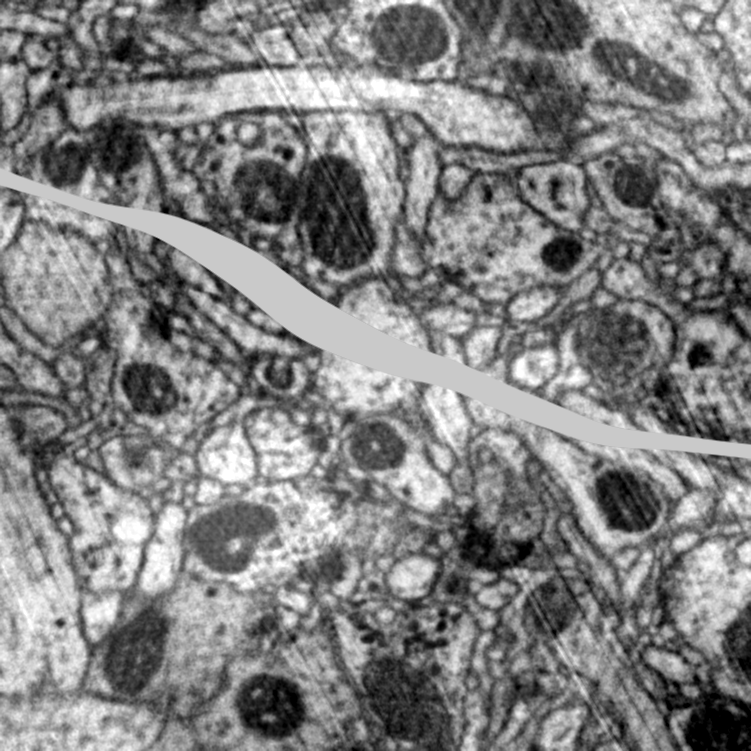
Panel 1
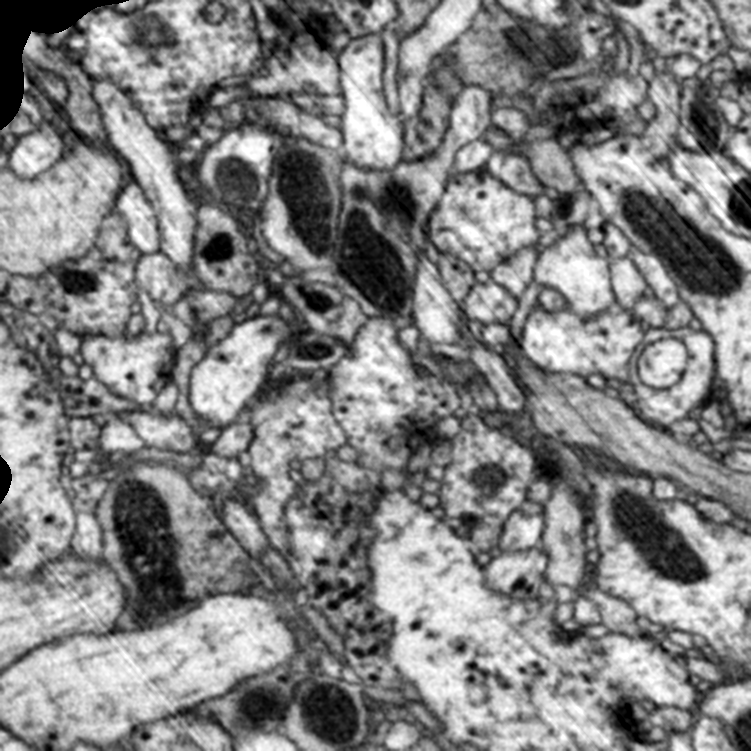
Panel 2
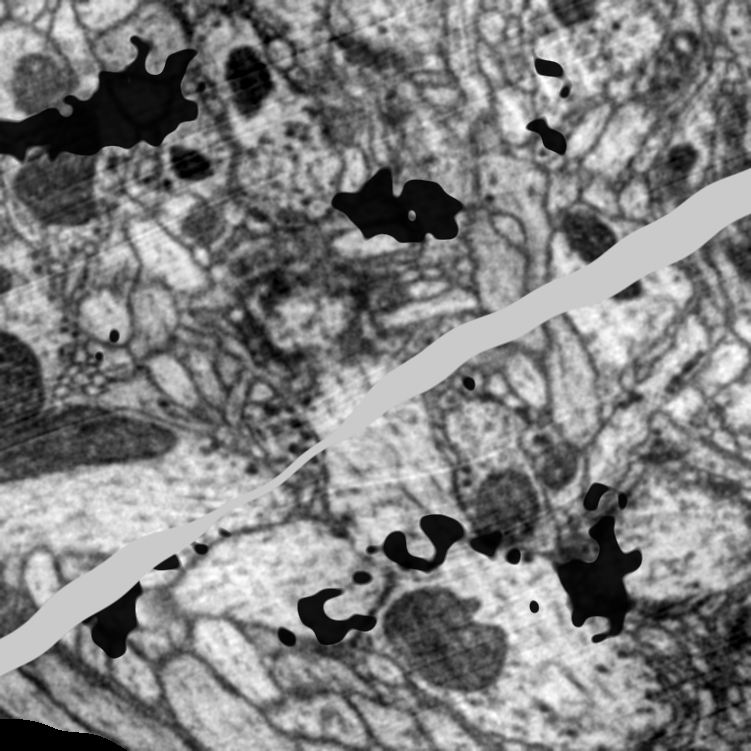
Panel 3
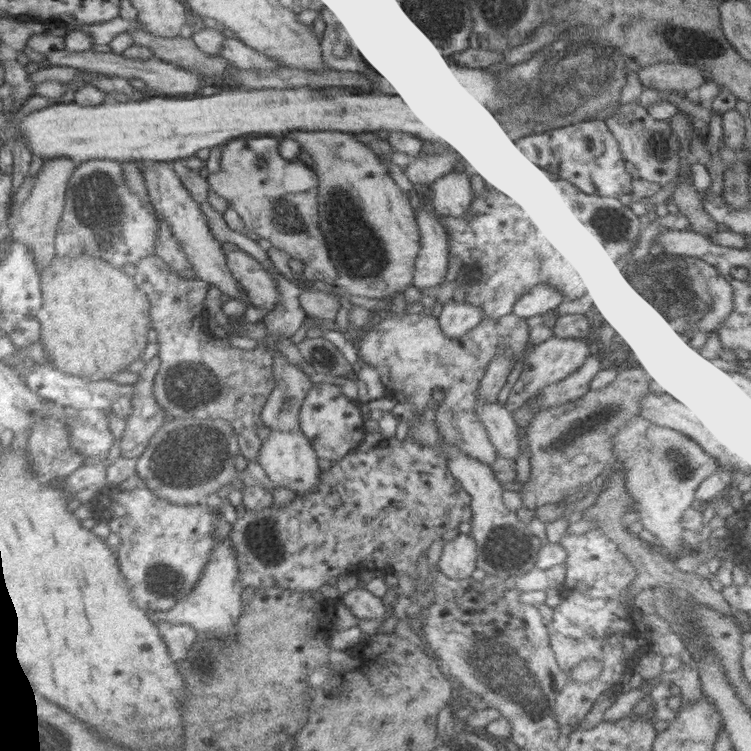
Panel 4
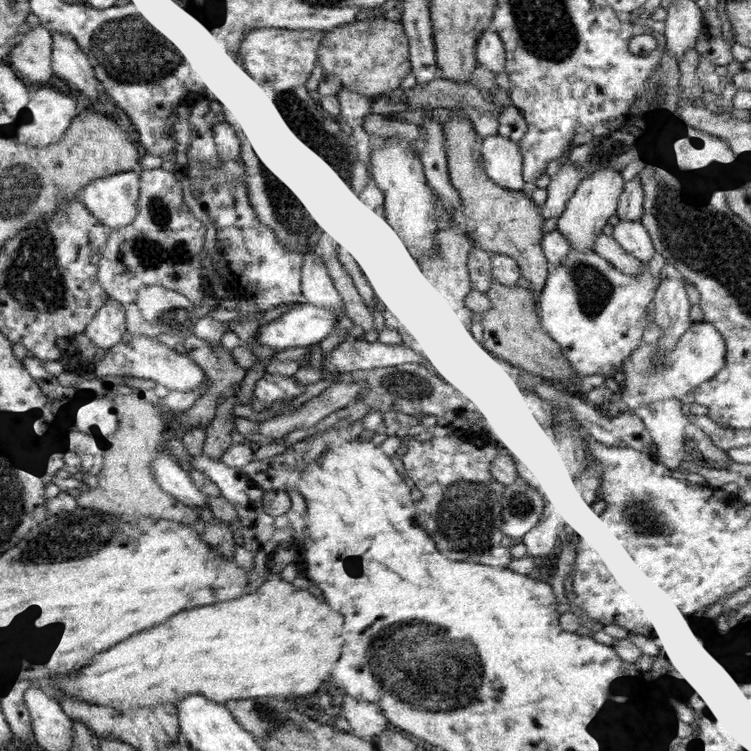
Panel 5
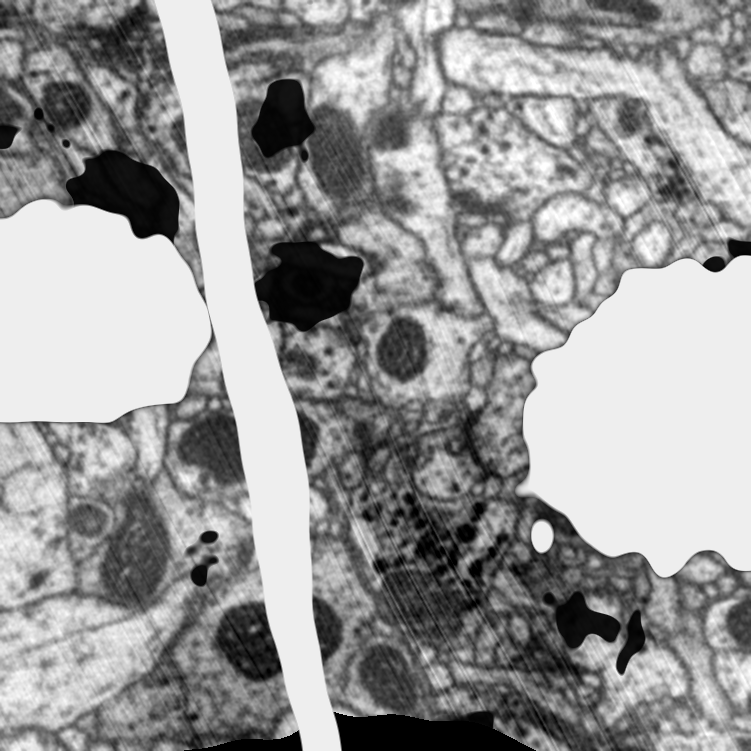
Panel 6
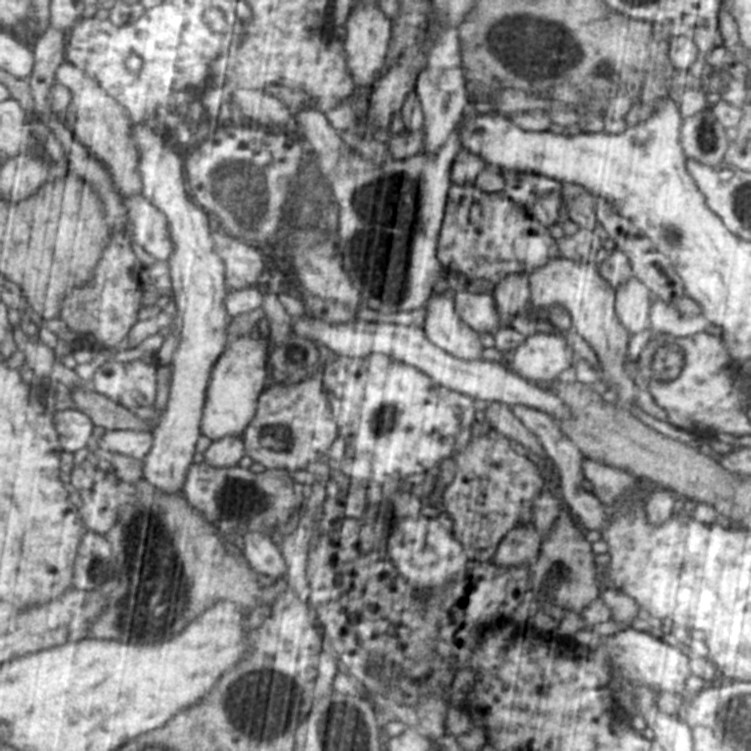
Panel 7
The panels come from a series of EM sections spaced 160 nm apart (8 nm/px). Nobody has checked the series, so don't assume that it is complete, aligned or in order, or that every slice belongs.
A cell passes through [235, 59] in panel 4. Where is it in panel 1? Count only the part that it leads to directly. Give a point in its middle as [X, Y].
[273, 45]

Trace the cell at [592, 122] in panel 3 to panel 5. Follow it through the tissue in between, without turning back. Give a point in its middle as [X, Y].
[563, 186]

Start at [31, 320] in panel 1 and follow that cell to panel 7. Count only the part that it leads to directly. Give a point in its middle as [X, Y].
[49, 245]

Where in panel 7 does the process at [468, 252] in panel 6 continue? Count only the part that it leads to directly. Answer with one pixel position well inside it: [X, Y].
[479, 311]

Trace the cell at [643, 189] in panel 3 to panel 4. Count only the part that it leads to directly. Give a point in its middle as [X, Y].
[668, 294]

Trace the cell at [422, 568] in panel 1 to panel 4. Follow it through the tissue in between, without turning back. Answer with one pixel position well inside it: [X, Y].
[458, 562]

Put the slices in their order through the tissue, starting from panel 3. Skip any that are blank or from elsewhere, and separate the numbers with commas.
3, 5, 2, 7, 6, 1, 4

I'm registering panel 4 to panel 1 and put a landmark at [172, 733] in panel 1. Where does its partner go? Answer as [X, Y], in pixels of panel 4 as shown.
[248, 729]

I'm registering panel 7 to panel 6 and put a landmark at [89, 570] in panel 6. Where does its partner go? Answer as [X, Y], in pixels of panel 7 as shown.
[99, 624]

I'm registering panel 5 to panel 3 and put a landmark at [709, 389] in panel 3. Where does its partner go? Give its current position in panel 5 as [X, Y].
[687, 385]

